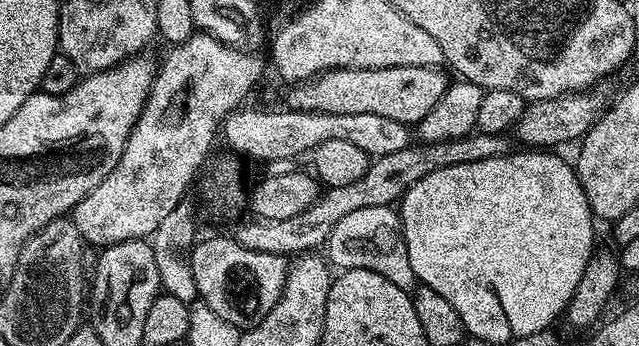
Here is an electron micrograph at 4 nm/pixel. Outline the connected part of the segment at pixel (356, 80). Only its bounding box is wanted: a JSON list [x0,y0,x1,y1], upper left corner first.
[333,66,449,126]

